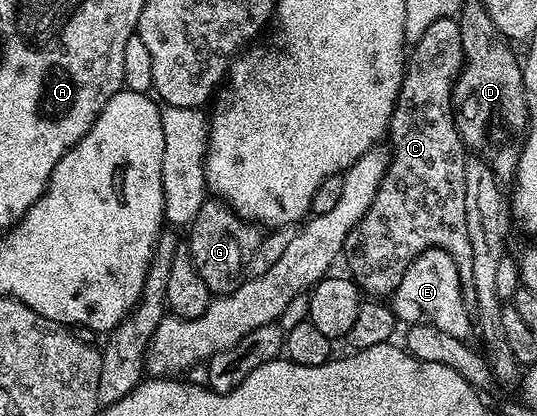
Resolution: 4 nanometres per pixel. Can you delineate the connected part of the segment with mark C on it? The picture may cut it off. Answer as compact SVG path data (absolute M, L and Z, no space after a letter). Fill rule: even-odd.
M454 17L433 20L425 36L418 38L410 47L405 62L403 83L389 127L391 162L381 180L381 188L377 188L377 196L373 196L369 212L365 212L363 219L351 229L343 245L342 257L347 258L350 277L360 291L371 293L368 295L387 296L387 278L394 277L397 283L401 280L407 266L414 260L411 234L427 234L431 226L439 226L441 222L447 222L447 230L451 230L451 222L465 218L465 164L468 155L455 126L455 115L451 112L451 88L462 71L463 41L458 21ZM407 206L411 206L411 222L403 218L403 210L407 210Z

